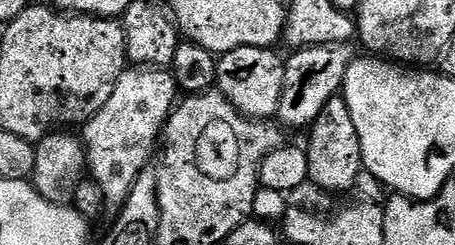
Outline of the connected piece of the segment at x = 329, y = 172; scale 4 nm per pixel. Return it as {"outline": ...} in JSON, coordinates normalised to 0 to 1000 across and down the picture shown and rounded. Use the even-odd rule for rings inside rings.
{"outline":[[[741,388],[708,437],[708,469],[681,518],[675,547],[677,702],[679,743],[721,788],[765,788],[782,755],[782,735],[802,702],[796,596],[789,580],[787,531],[778,518],[776,473],[763,412],[752,388]]]}

